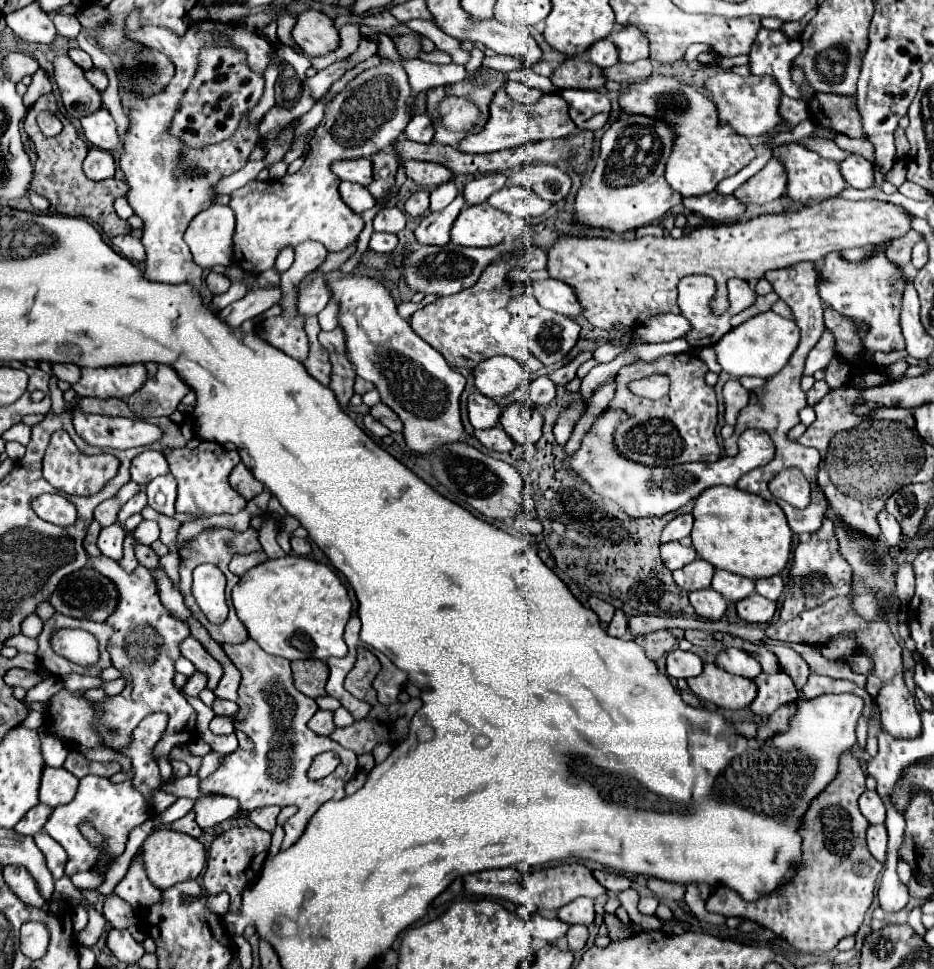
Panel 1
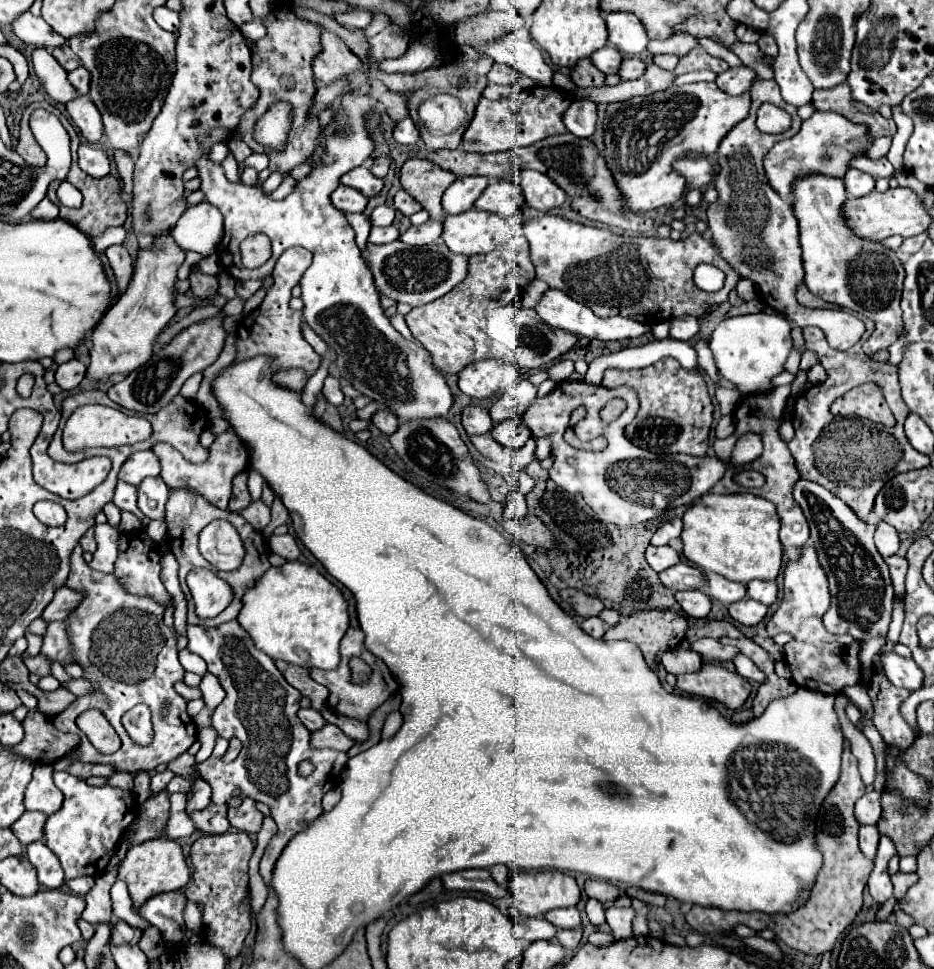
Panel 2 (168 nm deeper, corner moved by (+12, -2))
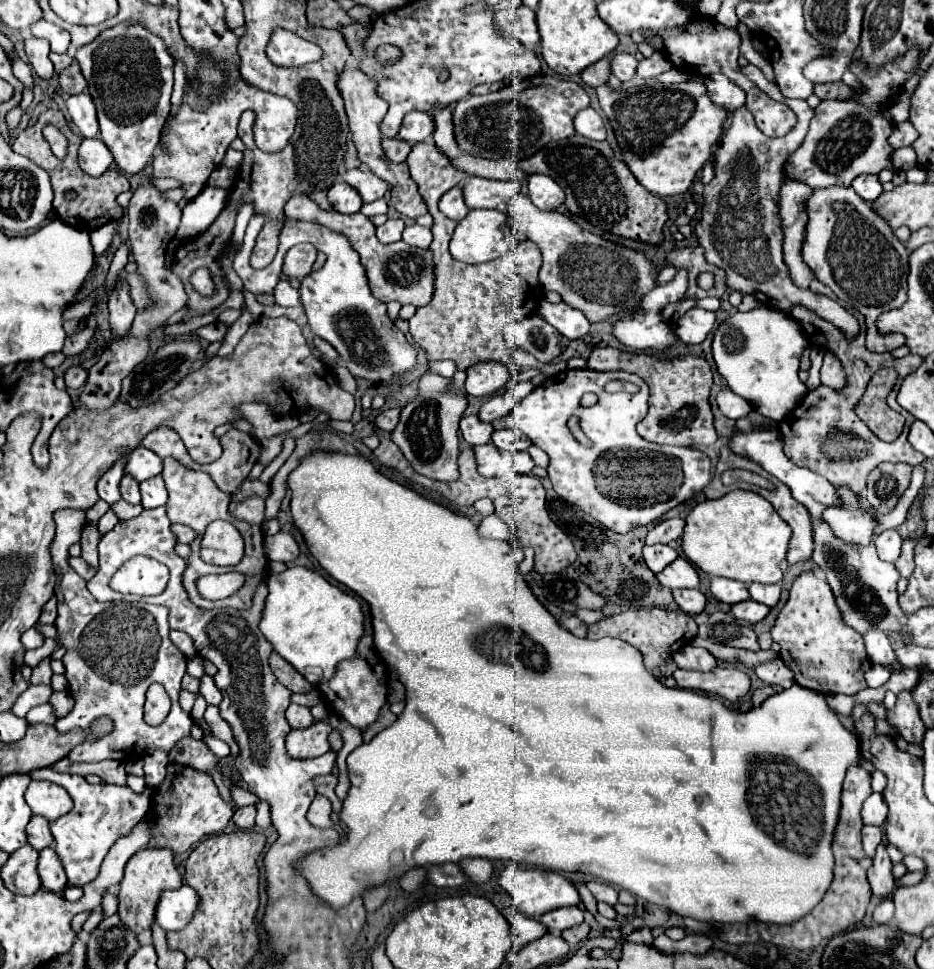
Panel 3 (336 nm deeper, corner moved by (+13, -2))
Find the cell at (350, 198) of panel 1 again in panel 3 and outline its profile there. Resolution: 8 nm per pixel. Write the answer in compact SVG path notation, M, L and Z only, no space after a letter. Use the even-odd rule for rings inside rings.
M343 181L333 183L333 187L327 191L327 197L337 213L349 213L349 215L359 213L361 205L363 205L361 195L351 185L347 185Z

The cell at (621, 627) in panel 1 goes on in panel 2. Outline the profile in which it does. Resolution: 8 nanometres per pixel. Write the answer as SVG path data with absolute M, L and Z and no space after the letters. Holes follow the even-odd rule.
M588 617L588 619L582 619L580 627L582 627L588 635L594 635L596 639L600 639L600 637L604 635L604 631L606 631L606 625L604 625L598 617Z

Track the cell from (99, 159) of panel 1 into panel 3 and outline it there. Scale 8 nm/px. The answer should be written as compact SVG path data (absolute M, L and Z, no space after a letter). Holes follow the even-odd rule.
M83 139L79 147L79 167L91 175L91 177L101 177L109 165L113 163L113 155L105 147L103 141L99 139Z

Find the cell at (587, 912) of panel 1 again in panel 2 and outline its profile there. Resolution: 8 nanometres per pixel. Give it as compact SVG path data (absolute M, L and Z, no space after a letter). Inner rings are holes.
M564 907L564 909L552 909L544 915L554 927L558 929L574 929L580 927L580 911L576 907Z

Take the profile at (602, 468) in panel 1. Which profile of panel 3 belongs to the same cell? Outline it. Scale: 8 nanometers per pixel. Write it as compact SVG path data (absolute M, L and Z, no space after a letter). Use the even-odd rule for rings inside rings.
M565 369L535 387L533 393L529 393L509 413L509 417L493 421L493 427L525 433L533 445L541 447L549 455L549 479L561 499L581 507L605 527L617 533L627 533L635 527L657 521L665 511L703 491L711 481L711 463L703 451L693 447L657 445L637 435L635 425L647 415L647 397L647 383L633 373ZM611 375L619 375L619 379L639 385L639 393L605 393L605 385L611 381ZM587 391L595 393L599 401L585 409L579 401ZM571 415L579 415L581 431L593 441L591 449L579 445L569 433L565 423ZM633 461L637 463L633 465Z

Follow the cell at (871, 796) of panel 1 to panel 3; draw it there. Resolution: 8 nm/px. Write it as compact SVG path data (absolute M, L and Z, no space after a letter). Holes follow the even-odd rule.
M873 793L865 799L863 807L861 807L861 817L863 817L863 825L883 825L885 817L887 817L887 805L881 793Z

